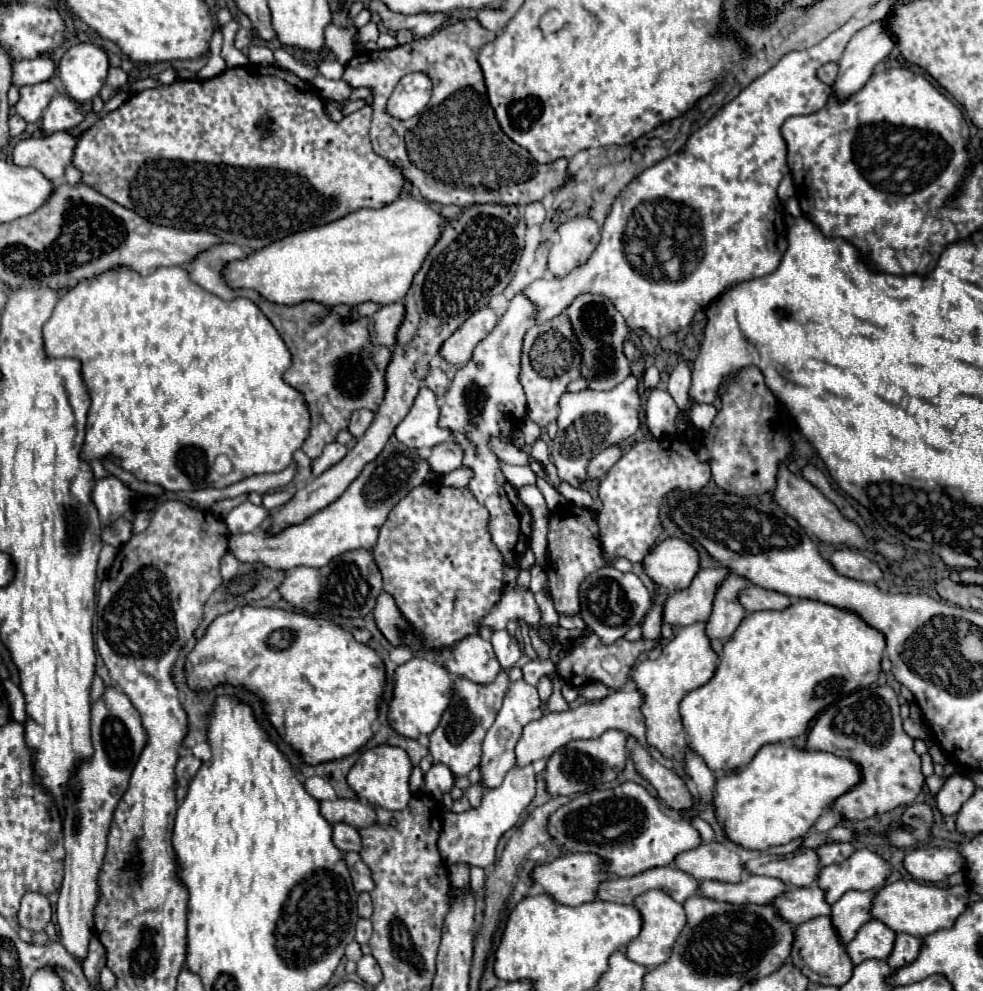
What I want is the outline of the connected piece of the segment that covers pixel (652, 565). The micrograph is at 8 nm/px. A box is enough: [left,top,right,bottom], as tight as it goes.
[643,537,701,591]

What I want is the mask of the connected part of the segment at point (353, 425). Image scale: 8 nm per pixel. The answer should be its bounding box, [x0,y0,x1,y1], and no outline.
[349,409,375,439]

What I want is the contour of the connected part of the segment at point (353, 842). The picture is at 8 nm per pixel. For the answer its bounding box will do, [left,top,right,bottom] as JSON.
[333,823,361,851]

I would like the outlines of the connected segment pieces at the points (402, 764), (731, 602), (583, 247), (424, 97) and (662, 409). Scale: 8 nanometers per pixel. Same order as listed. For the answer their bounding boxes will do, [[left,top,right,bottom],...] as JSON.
[[347,745,411,811],[707,575,749,639],[549,217,601,277],[387,73,431,119],[647,389,678,437]]

